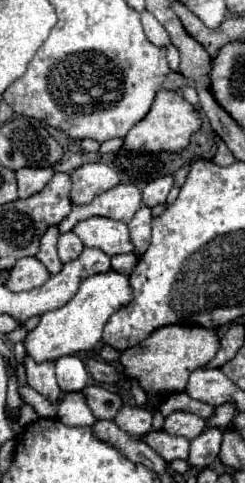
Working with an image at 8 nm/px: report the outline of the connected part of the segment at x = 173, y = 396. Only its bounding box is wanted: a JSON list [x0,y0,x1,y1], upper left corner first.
[160,391,214,419]

